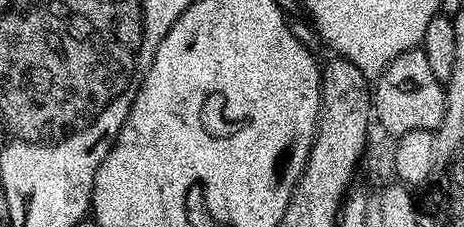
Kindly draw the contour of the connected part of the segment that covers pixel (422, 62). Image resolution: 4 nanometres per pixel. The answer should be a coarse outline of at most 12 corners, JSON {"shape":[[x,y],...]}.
{"shape":[[421,48],[372,86],[372,114],[393,136],[437,131],[446,88]]}

